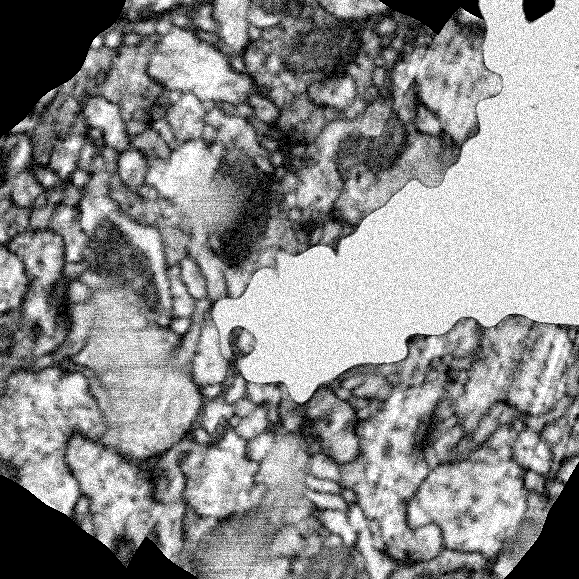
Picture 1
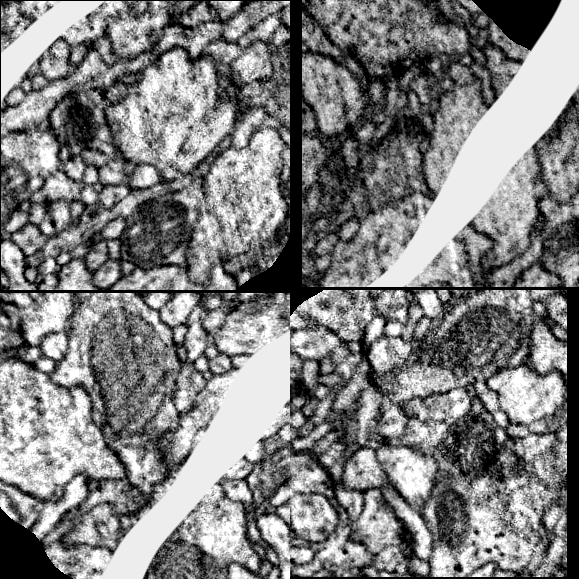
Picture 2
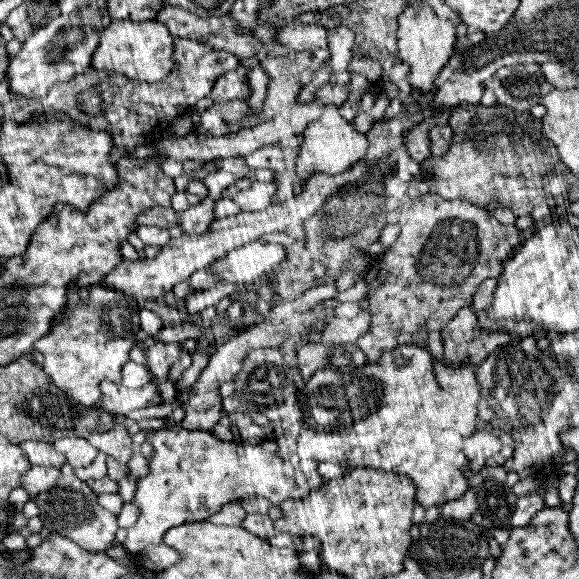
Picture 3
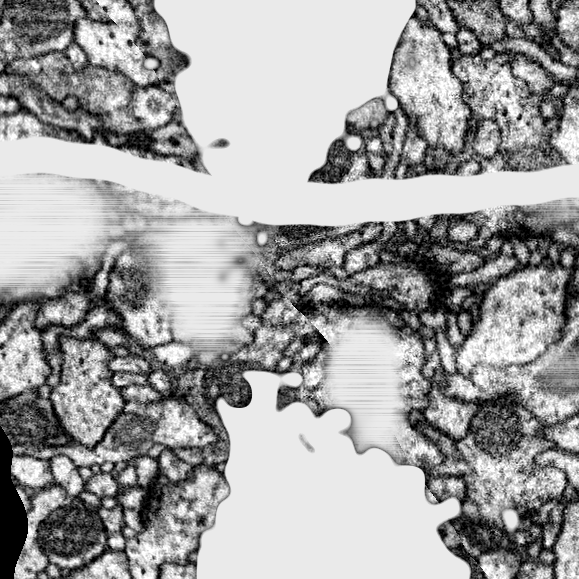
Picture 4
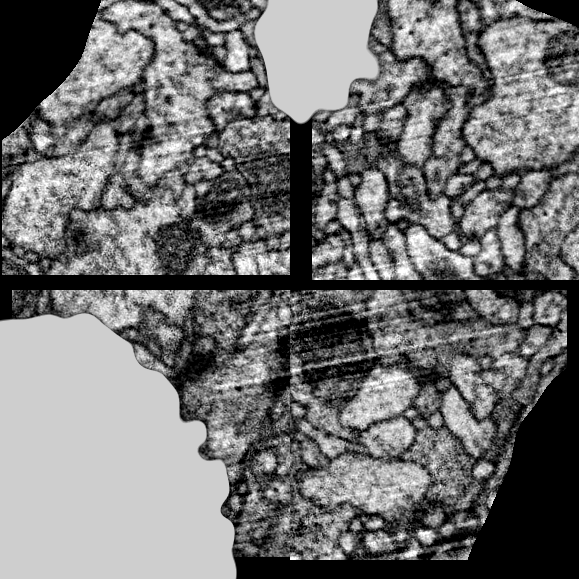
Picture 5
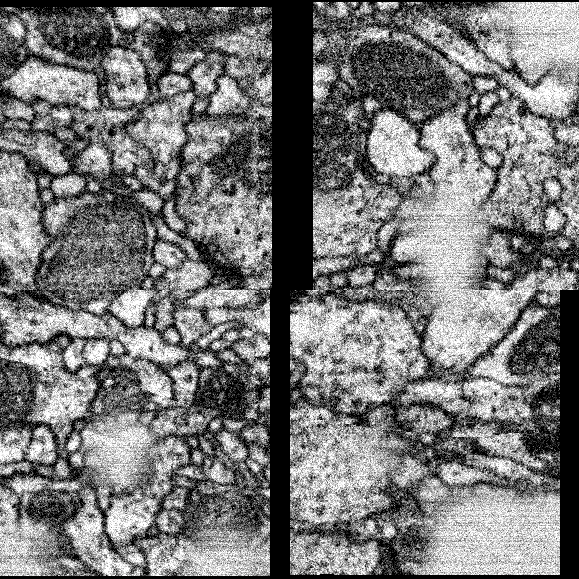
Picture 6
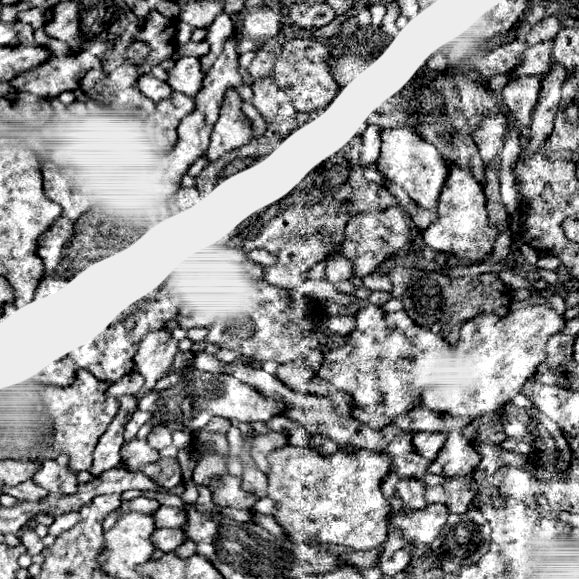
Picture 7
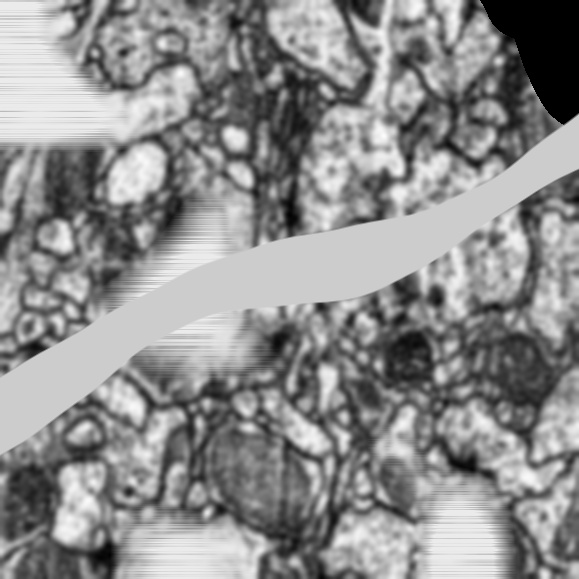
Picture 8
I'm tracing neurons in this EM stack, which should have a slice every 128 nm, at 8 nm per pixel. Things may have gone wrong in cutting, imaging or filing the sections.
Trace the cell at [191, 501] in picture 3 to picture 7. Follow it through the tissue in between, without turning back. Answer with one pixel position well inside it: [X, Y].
[129, 545]

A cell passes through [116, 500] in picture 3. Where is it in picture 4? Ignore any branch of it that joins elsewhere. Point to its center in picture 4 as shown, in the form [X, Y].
[147, 469]

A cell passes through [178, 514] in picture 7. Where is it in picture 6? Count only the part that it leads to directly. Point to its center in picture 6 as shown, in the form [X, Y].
[178, 500]

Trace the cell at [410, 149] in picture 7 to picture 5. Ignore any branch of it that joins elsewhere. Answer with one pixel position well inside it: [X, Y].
[382, 394]

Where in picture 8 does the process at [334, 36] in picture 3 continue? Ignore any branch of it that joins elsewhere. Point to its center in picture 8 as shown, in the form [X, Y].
[55, 233]

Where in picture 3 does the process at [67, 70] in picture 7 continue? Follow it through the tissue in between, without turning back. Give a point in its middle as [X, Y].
[144, 52]

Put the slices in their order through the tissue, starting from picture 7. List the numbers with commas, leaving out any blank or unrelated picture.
7, 2, 6, 8, 4, 5, 1, 3

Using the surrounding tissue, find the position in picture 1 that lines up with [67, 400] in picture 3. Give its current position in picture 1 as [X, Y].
[241, 512]

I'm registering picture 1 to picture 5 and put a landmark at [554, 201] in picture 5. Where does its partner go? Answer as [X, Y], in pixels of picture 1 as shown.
[29, 349]

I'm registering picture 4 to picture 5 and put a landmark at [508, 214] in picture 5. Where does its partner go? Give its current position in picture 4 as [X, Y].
[151, 145]

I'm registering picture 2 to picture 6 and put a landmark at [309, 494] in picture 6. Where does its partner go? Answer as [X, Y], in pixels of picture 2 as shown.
[181, 140]

